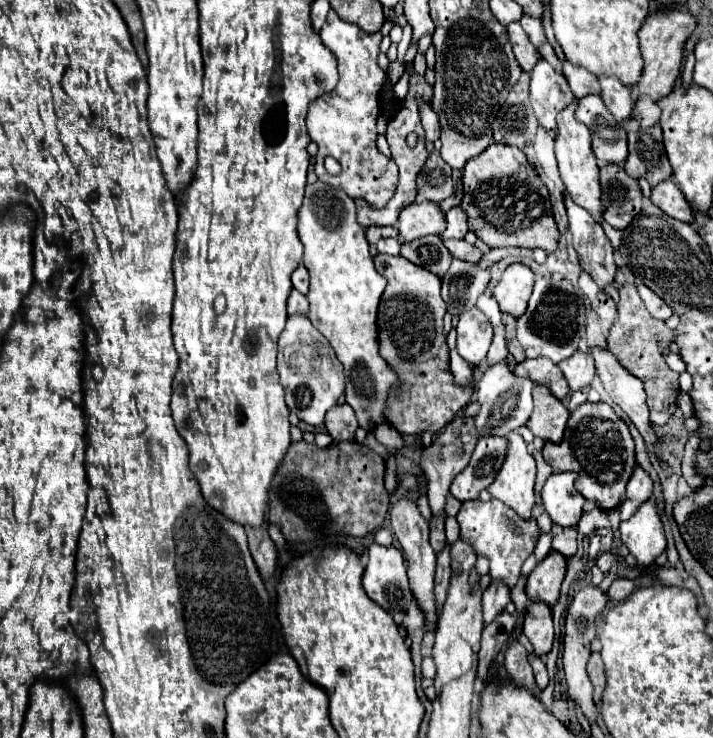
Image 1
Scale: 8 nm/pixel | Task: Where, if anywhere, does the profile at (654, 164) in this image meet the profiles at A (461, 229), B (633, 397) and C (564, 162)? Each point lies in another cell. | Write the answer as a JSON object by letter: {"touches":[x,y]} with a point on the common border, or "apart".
{"A":"apart","B":"apart","C":"apart"}

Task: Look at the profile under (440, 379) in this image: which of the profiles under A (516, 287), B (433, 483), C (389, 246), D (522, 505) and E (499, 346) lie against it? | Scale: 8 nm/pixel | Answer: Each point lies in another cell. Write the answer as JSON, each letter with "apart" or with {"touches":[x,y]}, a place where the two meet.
{"A":"apart","B":{"touches":[448,422]},"C":{"touches":[388,254]},"D":"apart","E":"apart"}

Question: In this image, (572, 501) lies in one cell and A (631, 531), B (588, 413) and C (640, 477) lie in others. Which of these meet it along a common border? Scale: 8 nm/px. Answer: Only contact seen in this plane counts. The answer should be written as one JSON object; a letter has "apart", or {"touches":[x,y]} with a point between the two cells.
{"A":"apart","B":{"touches":[574,481]},"C":"apart"}

